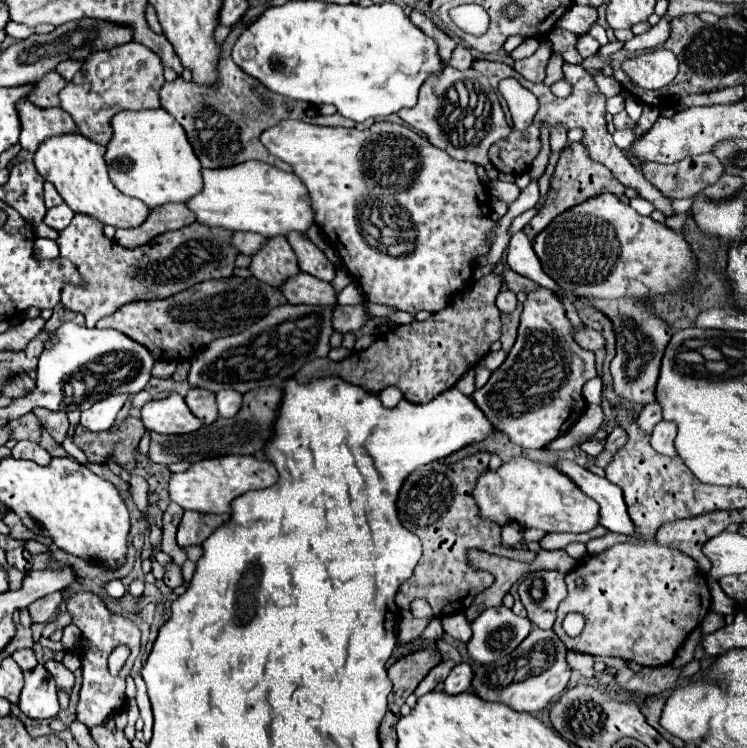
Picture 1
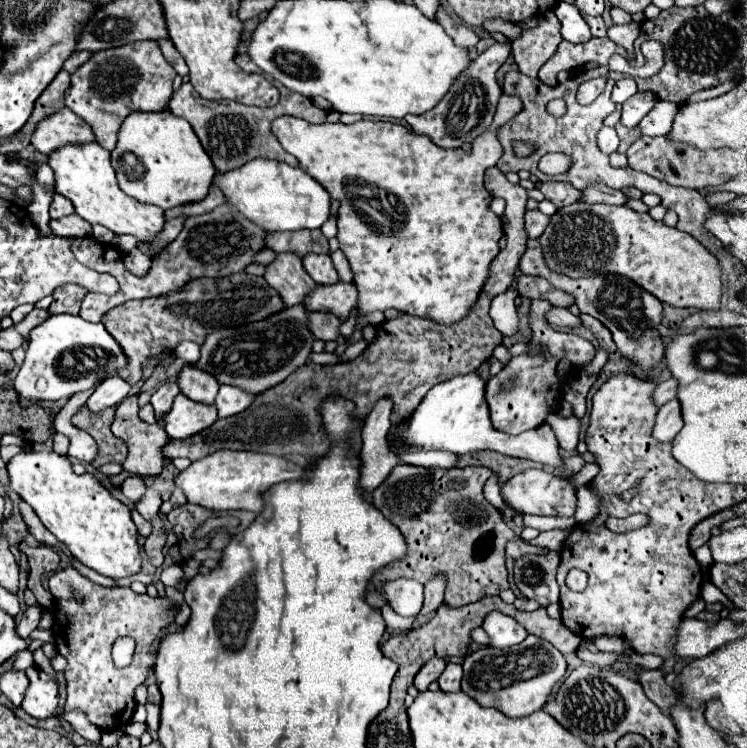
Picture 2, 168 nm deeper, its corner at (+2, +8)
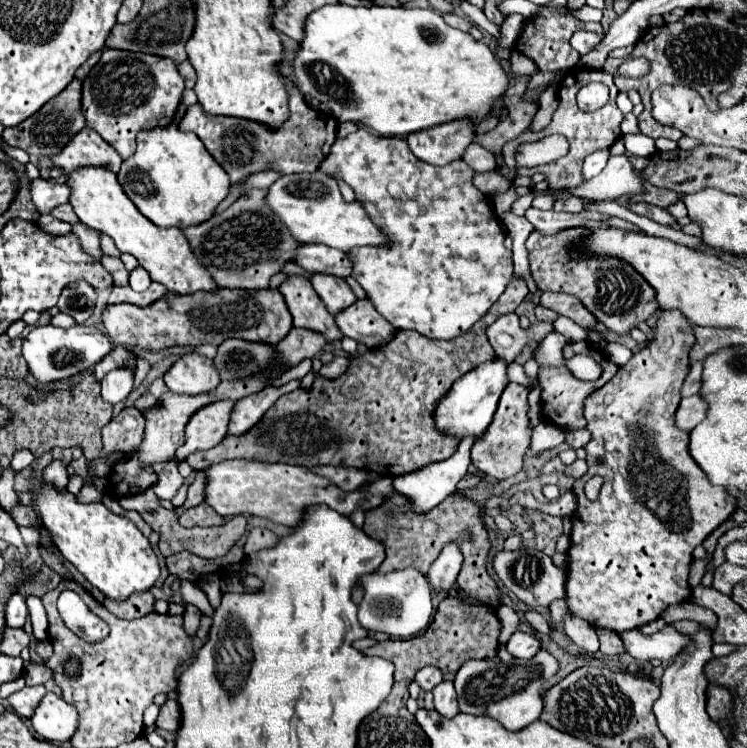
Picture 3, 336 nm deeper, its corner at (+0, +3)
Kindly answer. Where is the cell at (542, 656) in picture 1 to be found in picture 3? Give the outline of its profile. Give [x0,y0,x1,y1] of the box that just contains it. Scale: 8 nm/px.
[453,651,559,731]

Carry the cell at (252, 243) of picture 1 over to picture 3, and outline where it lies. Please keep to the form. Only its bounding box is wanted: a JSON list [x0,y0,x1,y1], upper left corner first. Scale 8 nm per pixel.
[295,245,353,279]

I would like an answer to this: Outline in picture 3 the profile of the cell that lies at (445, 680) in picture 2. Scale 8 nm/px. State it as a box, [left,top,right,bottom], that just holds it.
[433,681,459,719]

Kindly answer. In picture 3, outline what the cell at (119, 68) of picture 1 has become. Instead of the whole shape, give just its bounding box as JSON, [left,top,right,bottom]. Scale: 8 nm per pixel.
[83,49,183,159]

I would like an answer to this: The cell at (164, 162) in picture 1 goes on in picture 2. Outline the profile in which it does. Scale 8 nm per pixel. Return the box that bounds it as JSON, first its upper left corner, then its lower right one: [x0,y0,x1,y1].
[111,110,215,210]

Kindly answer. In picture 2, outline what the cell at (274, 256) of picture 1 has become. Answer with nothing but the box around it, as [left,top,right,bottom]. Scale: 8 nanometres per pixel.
[263,252,315,306]

